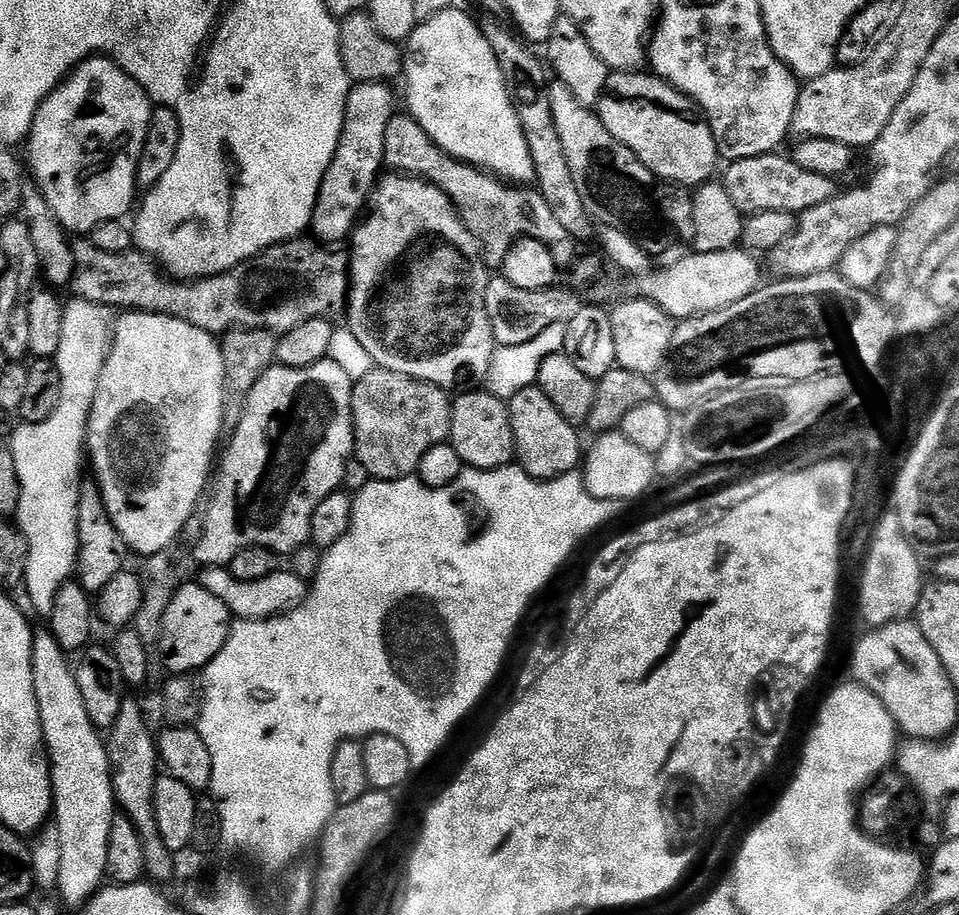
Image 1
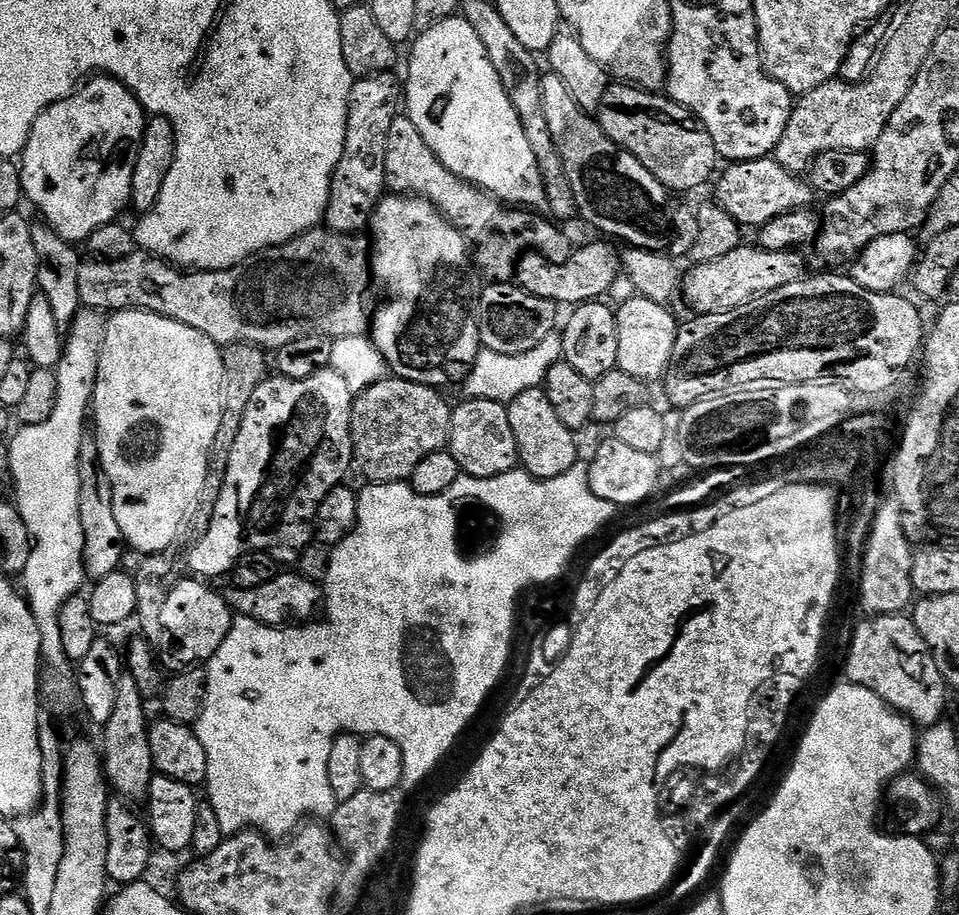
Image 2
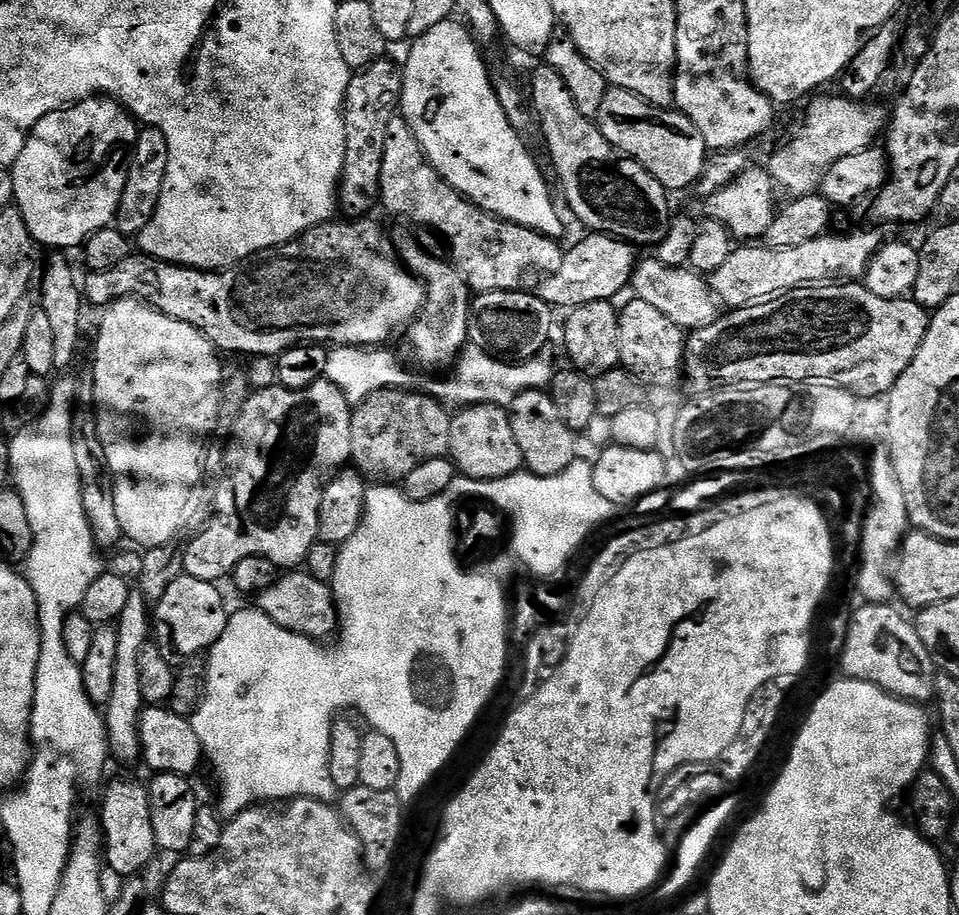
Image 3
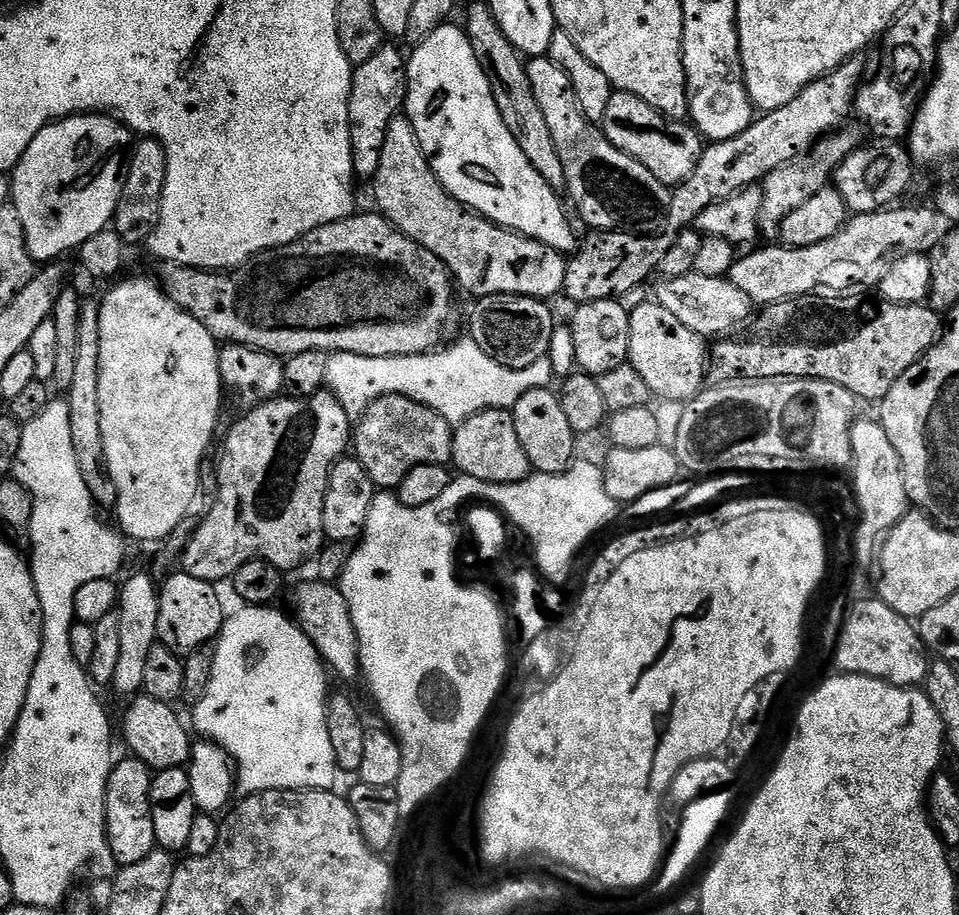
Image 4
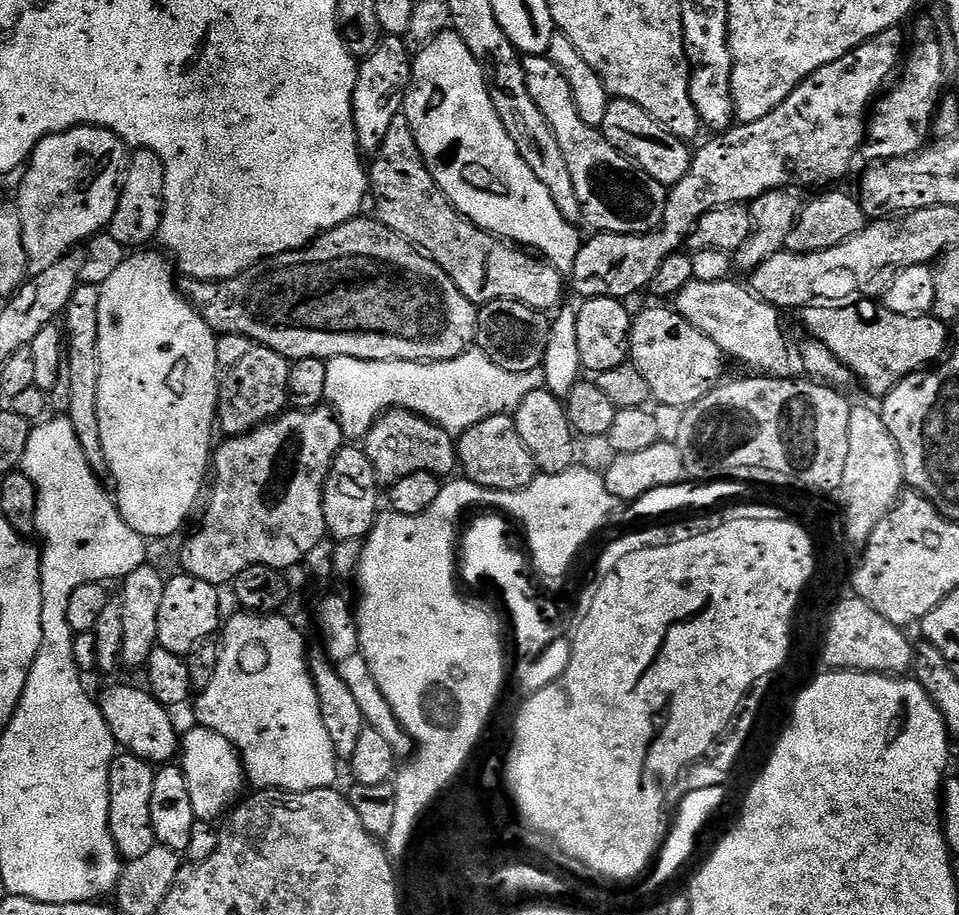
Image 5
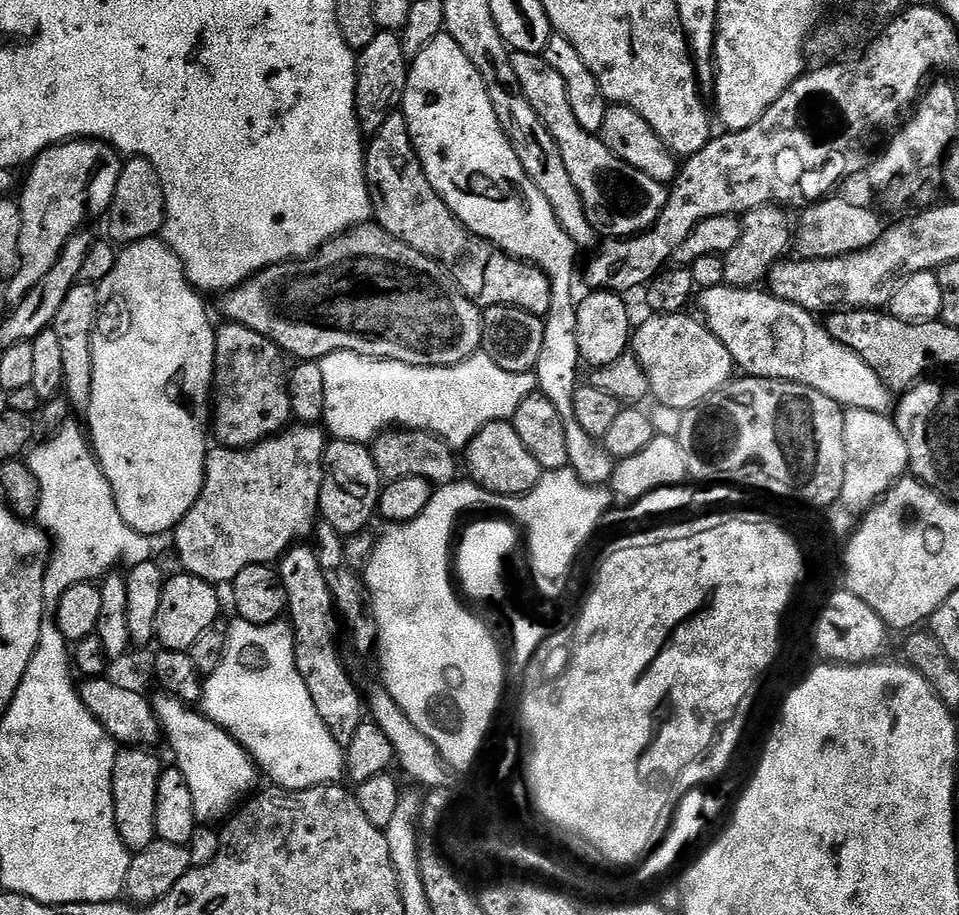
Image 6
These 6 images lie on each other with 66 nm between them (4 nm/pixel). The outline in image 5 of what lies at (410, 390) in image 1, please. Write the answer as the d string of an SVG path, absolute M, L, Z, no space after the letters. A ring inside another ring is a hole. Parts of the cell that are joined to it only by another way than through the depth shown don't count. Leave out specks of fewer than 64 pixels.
M390 408L382 413L362 438L363 450L370 458L377 477L387 482L395 482L419 472L429 472L441 478L451 477L451 472L458 468L456 446L453 433L405 408Z

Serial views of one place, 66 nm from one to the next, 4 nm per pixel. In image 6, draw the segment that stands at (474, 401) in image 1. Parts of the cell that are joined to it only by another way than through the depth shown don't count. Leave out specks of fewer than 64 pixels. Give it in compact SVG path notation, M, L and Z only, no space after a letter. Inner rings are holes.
M507 420L482 426L482 430L478 430L478 434L474 434L468 444L462 460L463 463L464 460L468 463L468 472L472 475L469 476L471 483L496 496L524 496L534 490L534 486L538 486L542 475L542 469L534 459L534 454L526 450L522 438L518 438L518 430L514 430L514 426Z

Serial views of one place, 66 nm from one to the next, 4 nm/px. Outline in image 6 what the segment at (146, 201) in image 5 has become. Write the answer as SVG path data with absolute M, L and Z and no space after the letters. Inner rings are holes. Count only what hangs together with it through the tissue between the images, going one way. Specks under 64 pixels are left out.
M141 156L125 159L120 169L118 186L114 190L114 198L106 213L107 239L117 246L127 246L151 236L159 237L164 231L165 210L166 198L162 182L158 178L158 170L154 170L154 166Z

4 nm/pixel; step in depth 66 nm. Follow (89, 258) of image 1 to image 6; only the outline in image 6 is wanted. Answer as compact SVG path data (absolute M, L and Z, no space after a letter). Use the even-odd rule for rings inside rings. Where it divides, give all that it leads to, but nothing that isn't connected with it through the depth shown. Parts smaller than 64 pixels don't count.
M375 222L360 224L357 228L352 228L350 231L334 237L323 248L319 248L315 254L308 256L305 260L288 260L285 264L275 264L260 272L255 272L245 284L227 293L221 300L224 300L221 302L220 308L224 311L223 319L225 321L241 324L266 338L270 338L270 342L277 344L284 353L297 361L314 360L319 362L335 352L353 352L363 356L372 356L375 360L397 360L410 366L430 366L431 368L434 366L454 366L458 362L469 360L472 356L477 355L484 343L482 309L473 300L466 298L464 291L453 282L451 276L436 261L431 260L426 254L414 250L406 242L394 238L394 234L390 234Z

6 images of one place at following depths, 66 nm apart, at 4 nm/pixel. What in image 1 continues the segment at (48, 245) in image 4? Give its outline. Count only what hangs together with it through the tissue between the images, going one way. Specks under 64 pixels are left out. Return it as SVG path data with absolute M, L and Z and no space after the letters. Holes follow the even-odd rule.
M102 55L89 56L72 69L68 78L42 102L28 133L26 164L31 179L35 180L50 210L68 234L90 234L102 222L124 220L127 212L133 211L137 203L138 162L142 158L146 130L150 130L153 107L144 87L134 82L134 78L130 78L130 74L126 74L126 70L119 68L113 60Z

